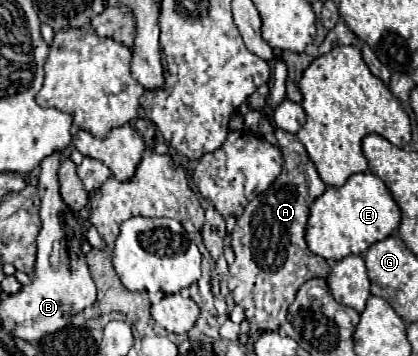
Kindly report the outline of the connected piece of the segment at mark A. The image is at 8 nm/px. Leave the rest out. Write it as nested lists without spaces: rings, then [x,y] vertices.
[[[275,129],[275,137],[285,159],[283,171],[267,191],[247,203],[243,215],[237,217],[231,243],[235,261],[229,265],[227,283],[235,303],[245,309],[251,339],[257,339],[265,331],[279,331],[283,319],[287,319],[297,289],[313,277],[327,279],[331,273],[331,265],[323,257],[311,253],[305,241],[309,207],[327,187],[305,147],[293,133]]]

